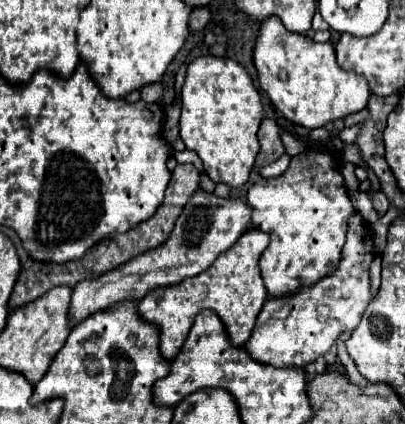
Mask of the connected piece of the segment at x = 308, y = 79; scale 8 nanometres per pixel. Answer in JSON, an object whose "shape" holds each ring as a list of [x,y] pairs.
{"shape":[[[270,17],[260,25],[254,45],[254,65],[258,71],[258,83],[270,97],[270,103],[288,121],[308,129],[324,127],[326,123],[362,111],[370,97],[366,79],[354,71],[338,67],[332,43],[316,43],[306,35],[290,33],[278,17]]]}

